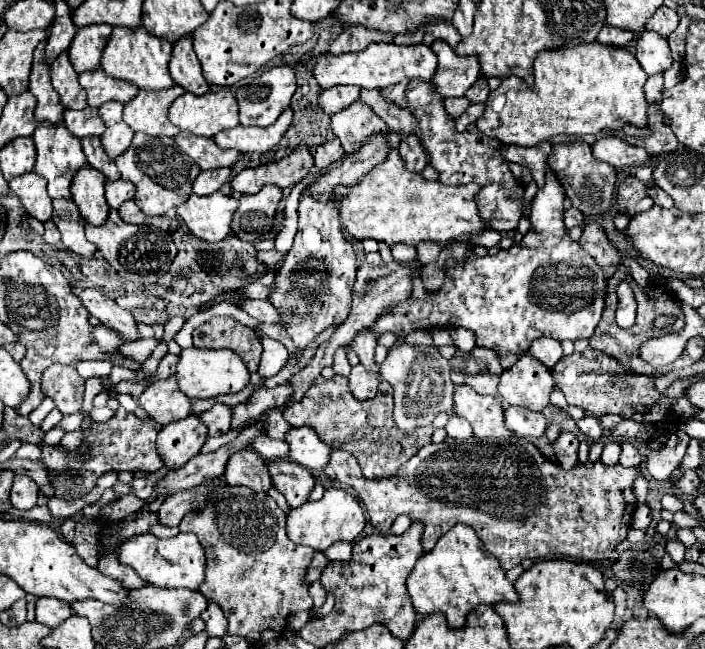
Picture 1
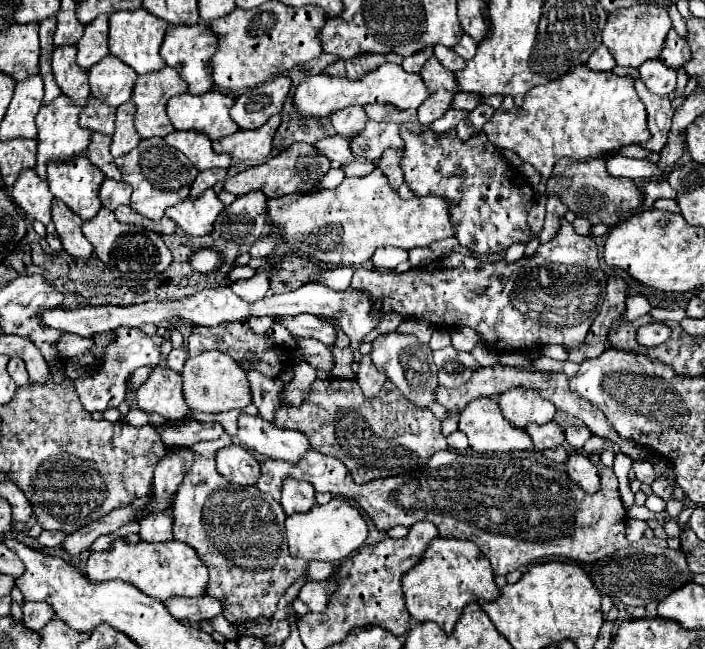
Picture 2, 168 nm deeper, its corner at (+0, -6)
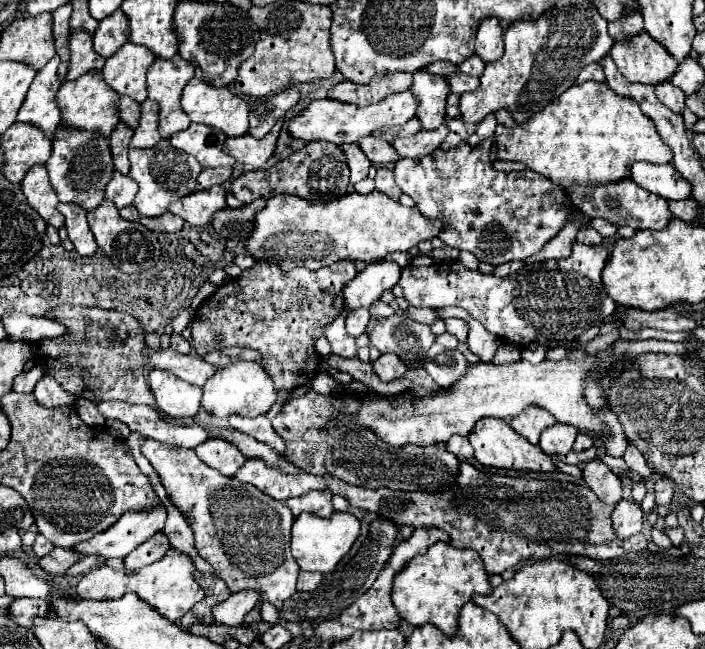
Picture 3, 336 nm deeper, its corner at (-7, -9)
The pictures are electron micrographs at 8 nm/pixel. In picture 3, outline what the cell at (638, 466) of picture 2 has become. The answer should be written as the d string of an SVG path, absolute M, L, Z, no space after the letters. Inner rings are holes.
M668 477L656 479L656 483L654 483L654 493L656 493L656 503L658 503L658 505L670 503L672 493L674 493L672 487L674 487L674 483L672 483Z

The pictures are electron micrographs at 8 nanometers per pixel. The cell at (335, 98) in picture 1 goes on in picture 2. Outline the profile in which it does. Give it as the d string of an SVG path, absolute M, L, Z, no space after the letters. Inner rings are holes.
M343 108L331 116L331 122L341 136L359 136L365 130L365 124L369 122L363 108Z

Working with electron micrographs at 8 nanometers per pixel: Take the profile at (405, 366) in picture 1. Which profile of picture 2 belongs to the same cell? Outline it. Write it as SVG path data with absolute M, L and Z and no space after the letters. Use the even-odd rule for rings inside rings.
M387 332L381 334L373 342L371 358L377 364L381 372L387 374L387 378L401 390L401 394L411 400L413 404L427 408L435 400L435 388L437 388L437 366L431 356L429 344L421 344L417 336L413 334L401 334L401 332Z

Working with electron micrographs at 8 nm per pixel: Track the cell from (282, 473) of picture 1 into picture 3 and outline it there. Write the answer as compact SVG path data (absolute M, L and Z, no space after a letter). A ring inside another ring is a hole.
M310 491L302 497L292 497L286 501L286 505L290 507L290 511L294 513L294 517L298 517L302 511L314 513L318 517L328 517L332 515L332 503L330 503L332 495L330 491Z

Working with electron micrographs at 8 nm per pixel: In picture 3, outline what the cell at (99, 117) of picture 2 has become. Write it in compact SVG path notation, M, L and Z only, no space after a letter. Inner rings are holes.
M120 97L120 101L118 101L118 119L122 123L126 123L130 129L134 129L138 119L140 119L138 113L140 113L140 105L136 101L132 101L128 97Z

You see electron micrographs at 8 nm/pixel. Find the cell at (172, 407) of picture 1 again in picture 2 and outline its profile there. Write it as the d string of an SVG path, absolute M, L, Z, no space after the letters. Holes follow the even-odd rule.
M155 366L135 396L141 410L157 412L167 420L181 420L189 412L181 390L181 374L167 366Z

